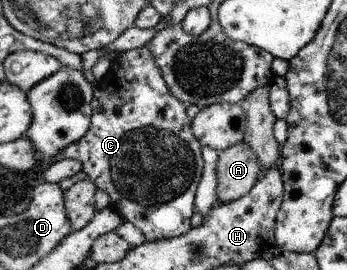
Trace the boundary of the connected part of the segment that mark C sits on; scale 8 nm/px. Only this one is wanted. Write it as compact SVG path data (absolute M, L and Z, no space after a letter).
M146 43L142 48L118 52L116 59L109 67L109 72L102 76L102 79L97 82L96 87L96 96L91 104L93 107L92 122L87 134L76 143L71 143L65 150L61 151L60 155L56 156L55 162L67 157L80 160L82 170L85 171L87 177L96 183L96 187L99 190L107 191L107 196L110 198L109 208L117 210L123 216L124 221L132 222L133 226L141 230L147 242L169 240L169 238L177 238L177 236L187 234L191 230L191 216L194 211L195 194L204 168L201 156L203 146L201 146L197 136L193 133L192 120L185 114L185 104L179 102L179 99L173 96L171 89L167 85L167 81L164 79L163 73L160 71L159 65L156 63L156 57L153 56L152 49Z

